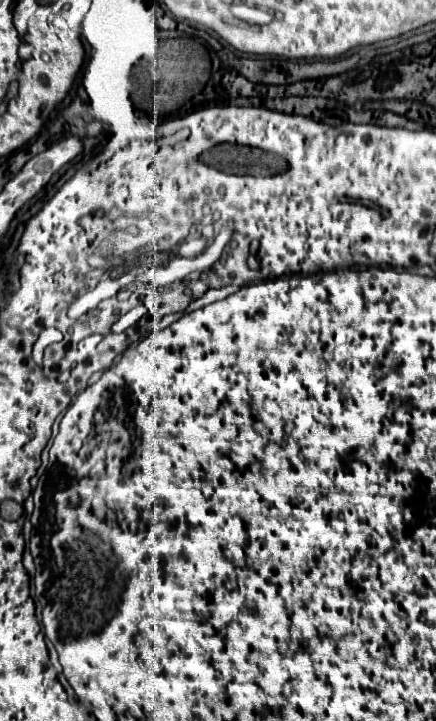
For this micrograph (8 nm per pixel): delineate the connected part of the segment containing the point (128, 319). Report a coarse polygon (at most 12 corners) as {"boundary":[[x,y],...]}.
{"boundary":[[133,309],[113,324],[111,331],[121,333],[133,326]]}

